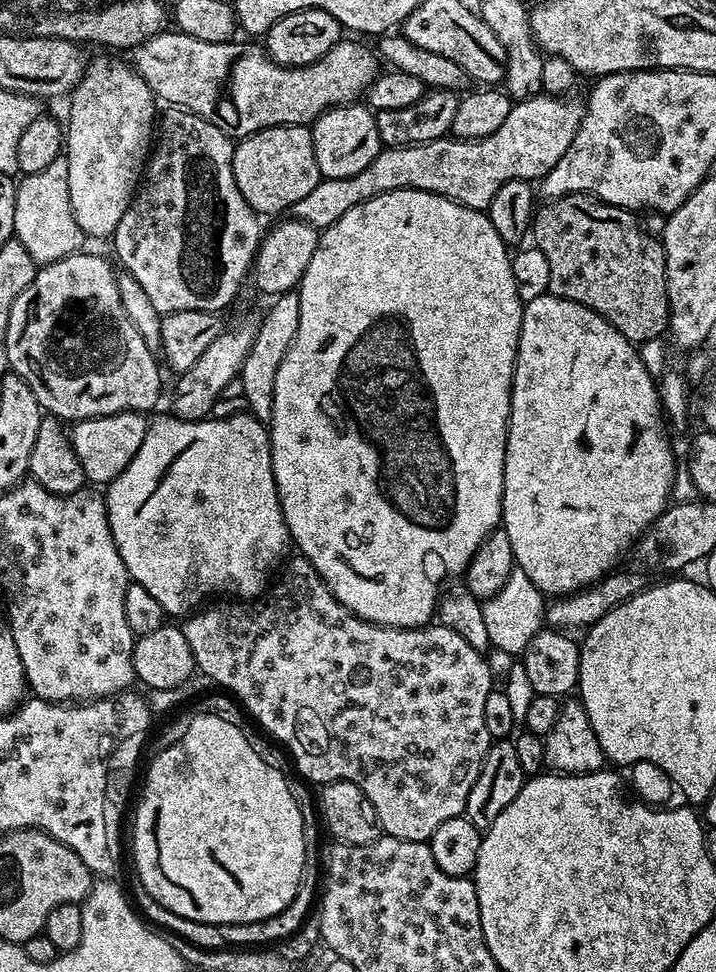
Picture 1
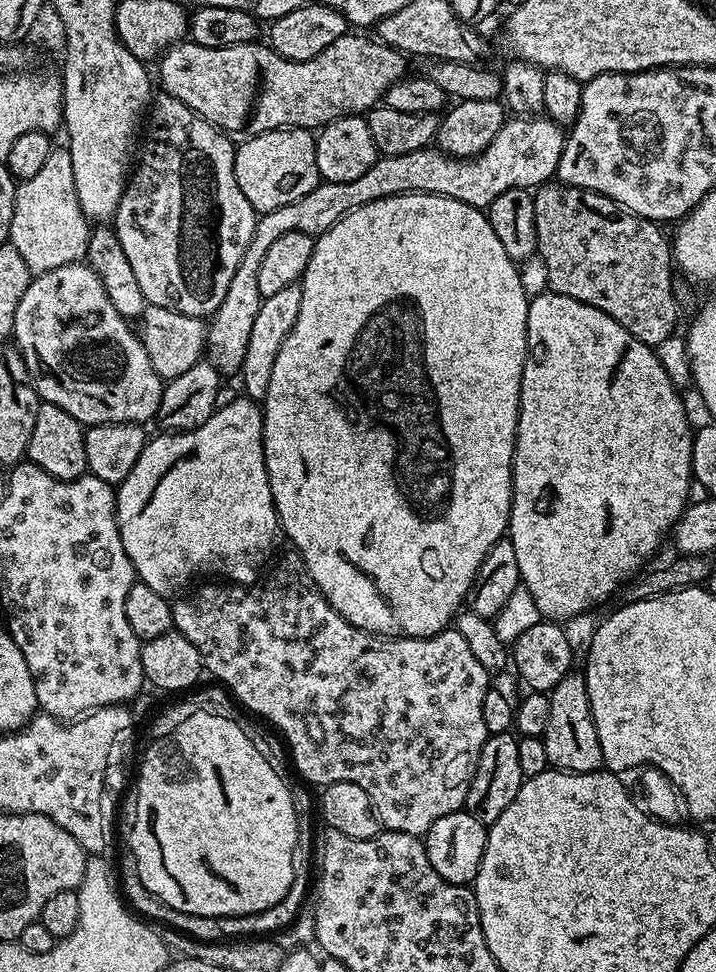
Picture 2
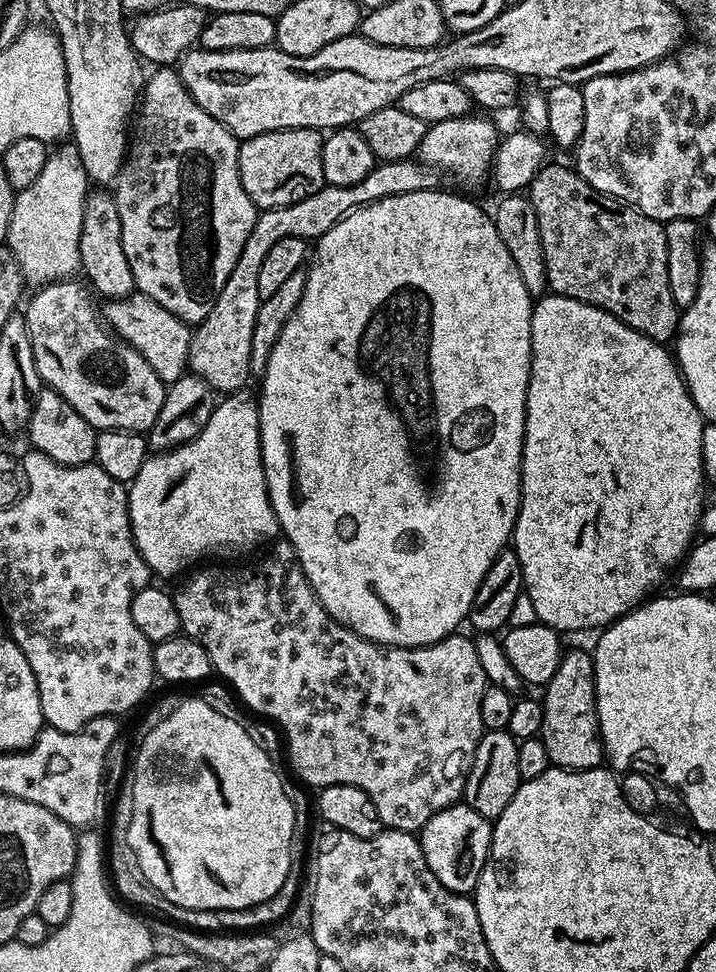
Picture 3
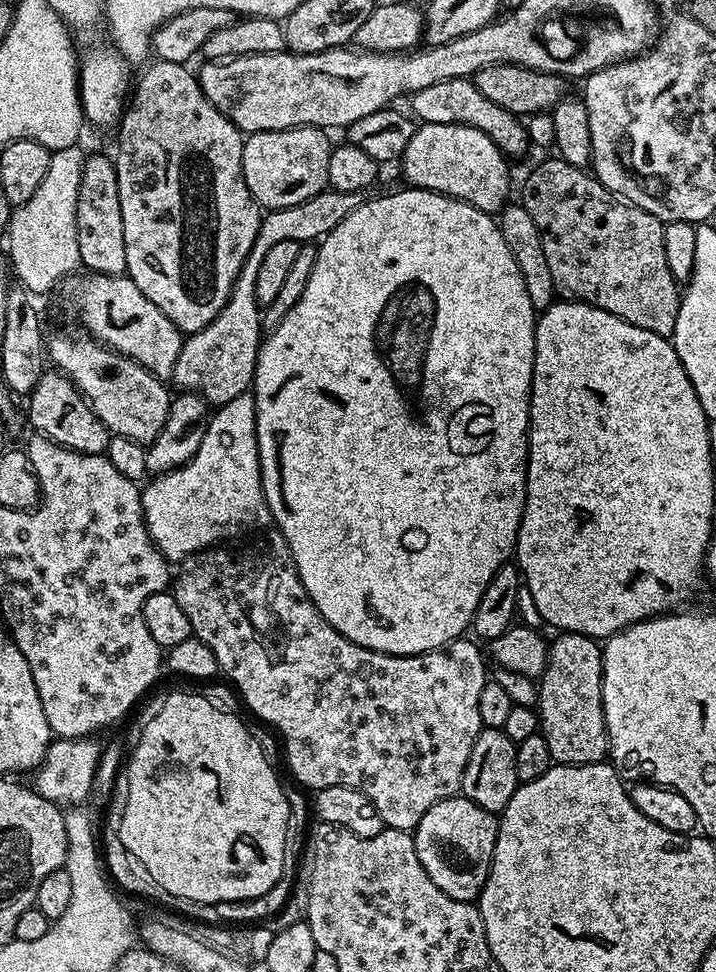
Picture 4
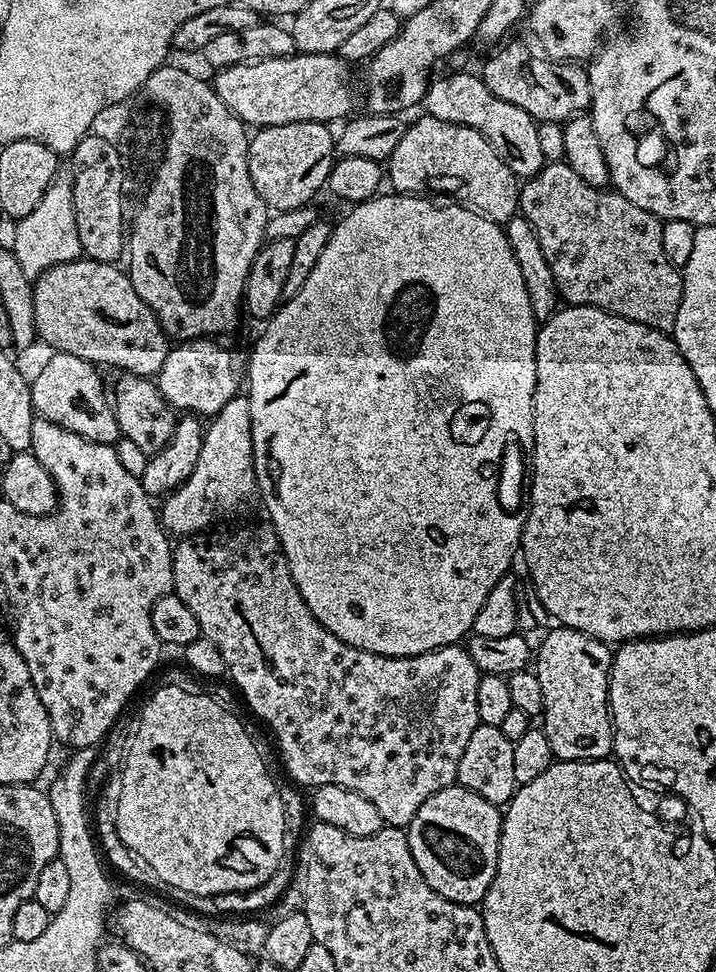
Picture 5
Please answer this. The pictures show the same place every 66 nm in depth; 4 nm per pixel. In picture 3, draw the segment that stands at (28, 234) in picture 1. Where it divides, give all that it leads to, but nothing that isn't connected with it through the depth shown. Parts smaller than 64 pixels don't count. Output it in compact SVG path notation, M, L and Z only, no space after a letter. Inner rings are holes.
M64 142L49 151L46 166L42 166L42 174L38 174L38 178L34 178L30 186L19 189L15 193L6 247L12 251L22 270L25 285L57 284L60 280L67 280L77 275L76 271L79 270L82 259L80 250L82 214L89 191L90 181L82 166L82 156L78 154L78 146L74 142Z

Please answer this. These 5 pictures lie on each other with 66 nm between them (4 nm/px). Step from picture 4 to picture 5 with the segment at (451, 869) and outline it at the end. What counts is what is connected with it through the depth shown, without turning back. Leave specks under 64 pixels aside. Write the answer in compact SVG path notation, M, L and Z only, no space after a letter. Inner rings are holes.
M443 788L426 798L406 829L410 854L414 854L426 886L455 904L479 905L498 866L501 823L502 812L497 805L465 788Z

